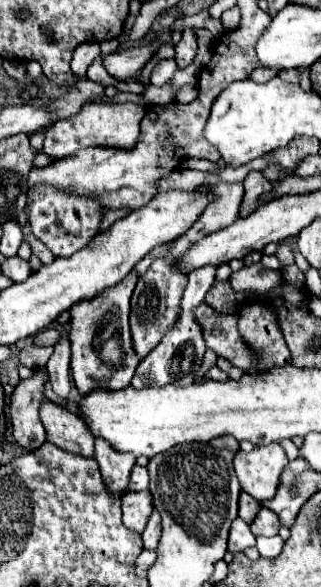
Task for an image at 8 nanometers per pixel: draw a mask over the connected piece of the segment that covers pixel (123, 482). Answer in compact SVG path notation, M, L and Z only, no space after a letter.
M95 439L95 459L109 491L123 495L129 485L129 473L135 465L135 457L129 453L117 453L103 443L103 439Z

